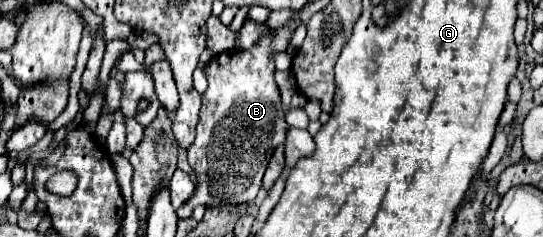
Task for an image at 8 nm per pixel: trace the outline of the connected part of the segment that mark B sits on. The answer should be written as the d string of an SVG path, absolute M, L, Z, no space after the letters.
M294 18L288 26L278 28L272 38L262 38L254 48L216 54L208 64L208 90L202 94L196 140L188 148L188 162L196 172L198 186L190 200L176 210L180 220L190 218L198 204L244 204L256 198L272 152L284 144L288 130L280 92L274 82L272 54L286 50L292 30L298 24L298 18Z

